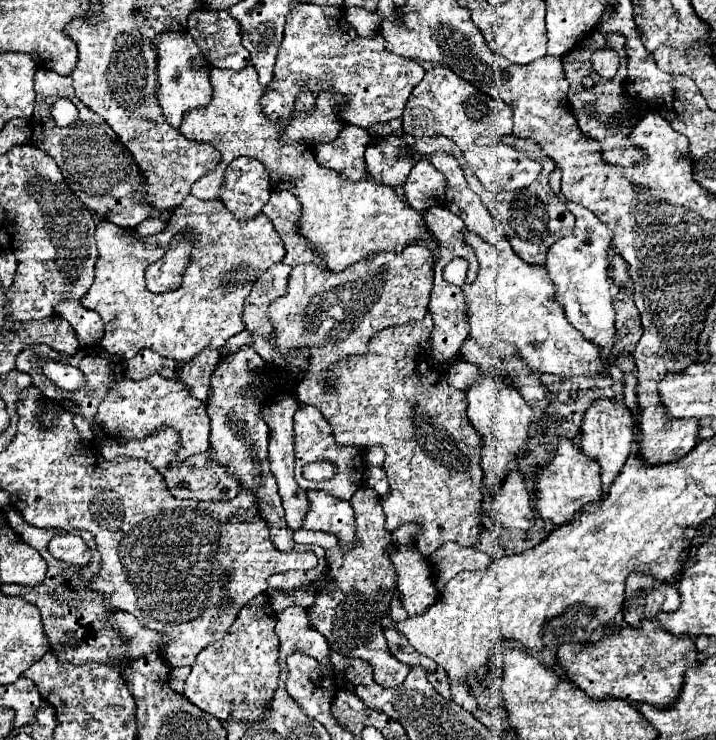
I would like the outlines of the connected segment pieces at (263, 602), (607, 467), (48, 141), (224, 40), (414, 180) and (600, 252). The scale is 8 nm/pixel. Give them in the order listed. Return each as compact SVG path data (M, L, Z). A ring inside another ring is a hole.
M258 594L242 606L234 624L226 632L226 636L204 648L194 666L190 676L186 678L184 696L198 706L200 710L208 712L210 716L222 722L262 722L266 720L268 702L278 688L278 636L274 632L276 626L276 612L270 606L264 594Z
M598 400L590 406L590 410L584 416L582 422L582 436L580 436L580 448L590 460L600 464L600 476L602 476L602 492L610 490L610 482L622 472L622 466L626 458L630 456L630 446L634 440L634 428L632 428L632 414L630 410L616 400Z
M40 68L34 78L34 90L36 90L36 108L32 114L32 142L34 146L38 146L40 150L44 150L48 156L54 158L72 192L96 216L108 218L108 222L124 228L134 228L144 218L162 218L162 220L170 218L170 212L158 212L152 206L146 206L146 202L142 204L142 198L138 198L138 194L142 196L142 174L134 164L132 156L128 154L128 150L124 148L124 144L114 134L114 130L106 124L106 120L102 120L82 102L74 102L80 116L72 126L58 128L56 122L50 118L50 108L54 104L50 100L74 98L72 78Z
M194 10L186 30L194 34L210 66L242 70L250 62L248 50L240 44L240 24L226 10Z
M422 158L410 170L410 176L404 182L402 190L414 210L426 212L430 206L444 204L444 186L446 180L442 174L426 158Z
M556 164L554 172L550 174L550 186L556 192L556 196L568 204L568 210L576 218L576 228L574 228L574 234L564 236L556 244L550 246L548 262L546 262L548 274L558 290L556 300L564 306L564 312L566 312L568 320L572 322L572 326L588 342L592 342L604 350L612 350L614 336L616 336L612 298L620 290L612 280L608 280L608 266L610 266L608 254L612 248L612 234L610 234L610 228L606 224L602 224L590 210L570 202L566 196L562 196L560 178L562 178L562 170Z

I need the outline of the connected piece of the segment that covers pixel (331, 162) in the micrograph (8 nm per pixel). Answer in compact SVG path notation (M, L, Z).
M346 124L338 138L328 144L318 144L314 148L316 162L320 166L332 168L338 174L344 174L346 180L358 182L366 178L366 164L364 164L364 150L370 144L370 136L364 128Z

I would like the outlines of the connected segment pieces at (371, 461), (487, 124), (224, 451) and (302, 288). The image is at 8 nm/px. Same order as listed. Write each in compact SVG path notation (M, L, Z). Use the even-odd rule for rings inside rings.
M372 446L366 450L366 464L368 466L382 466L384 458L386 458L386 454L380 446Z
M434 66L426 72L424 80L410 94L402 120L402 130L406 134L414 138L446 136L462 150L472 146L478 136L490 137L493 143L500 144L502 136L512 134L512 108L490 98L490 94L480 92L444 66Z
M248 346L222 358L222 362L216 366L214 376L212 376L212 396L206 402L206 410L210 416L210 424L212 424L210 446L216 454L216 458L220 460L220 464L238 476L242 488L254 492L254 496L258 498L258 510L270 526L272 544L278 550L288 552L288 550L298 548L298 544L294 544L294 540L292 540L294 532L288 530L288 526L286 526L276 478L272 476L270 464L266 458L270 430L260 414L264 406L256 398L242 398L242 386L250 386L250 378L254 376L254 370L266 370L266 364Z
M420 244L406 246L400 254L374 254L372 258L364 258L340 274L320 270L314 264L294 266L288 280L288 294L272 302L268 318L274 326L272 340L280 352L288 354L300 346L310 348L310 368L306 372L290 374L290 370L274 366L264 374L282 376L286 382L300 382L310 374L330 376L328 366L342 358L364 354L368 338L376 332L396 324L406 324L410 320L422 320L428 312L432 266L432 250Z

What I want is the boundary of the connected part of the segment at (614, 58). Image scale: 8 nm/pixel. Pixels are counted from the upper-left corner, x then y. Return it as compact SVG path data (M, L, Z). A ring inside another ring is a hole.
M608 46L596 50L596 52L590 56L590 62L592 62L594 72L600 74L600 76L606 78L606 80L614 78L616 70L618 70L618 66L620 66L618 54L616 54L612 48L608 48Z

